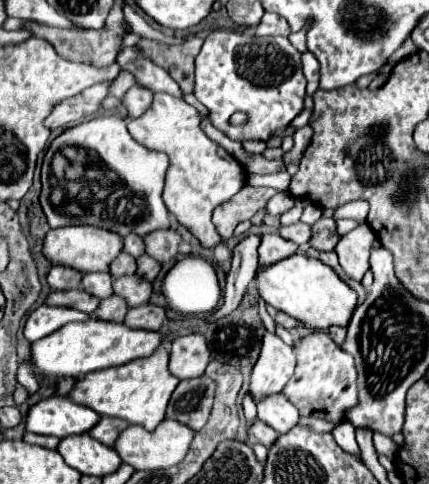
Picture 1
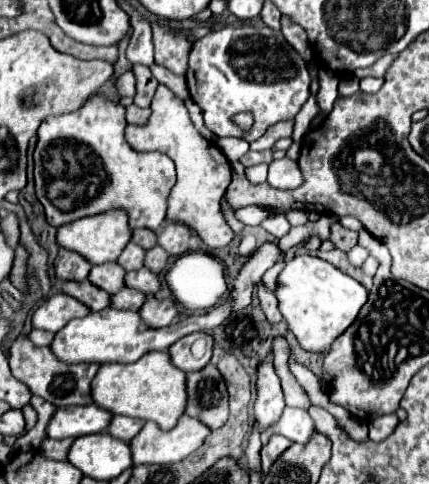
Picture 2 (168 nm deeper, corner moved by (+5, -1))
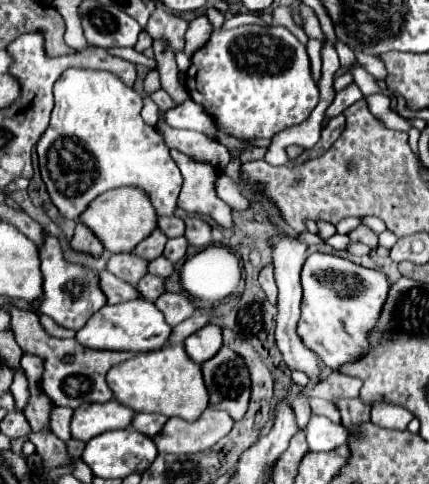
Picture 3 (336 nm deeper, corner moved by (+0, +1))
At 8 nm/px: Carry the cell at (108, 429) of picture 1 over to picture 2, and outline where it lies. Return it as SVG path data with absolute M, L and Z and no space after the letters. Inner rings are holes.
M114 416L110 422L108 432L124 442L130 442L138 430L142 430L142 426L146 424L146 420L138 420L138 418L126 418L126 416Z

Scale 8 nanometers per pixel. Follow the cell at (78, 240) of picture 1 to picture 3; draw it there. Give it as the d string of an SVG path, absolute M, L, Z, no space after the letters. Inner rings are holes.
M131 186L115 188L95 198L95 202L91 202L91 206L79 216L79 222L85 224L111 254L131 252L143 238L147 238L157 228L157 218L151 202L147 202L147 196L141 190L135 190Z

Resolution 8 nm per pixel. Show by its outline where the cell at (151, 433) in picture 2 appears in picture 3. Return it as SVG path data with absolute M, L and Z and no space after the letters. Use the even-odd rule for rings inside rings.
M207 408L195 422L169 418L161 432L153 436L159 454L189 454L209 450L233 428L233 420L223 410Z

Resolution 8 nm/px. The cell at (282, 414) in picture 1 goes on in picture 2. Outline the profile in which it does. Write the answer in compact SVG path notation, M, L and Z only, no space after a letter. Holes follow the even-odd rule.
M286 406L284 414L282 414L280 420L274 424L274 428L268 428L266 432L262 432L260 439L262 446L264 446L268 443L272 434L282 434L282 436L290 438L292 442L306 444L314 432L316 432L314 420L310 420L310 414L308 414L306 410Z

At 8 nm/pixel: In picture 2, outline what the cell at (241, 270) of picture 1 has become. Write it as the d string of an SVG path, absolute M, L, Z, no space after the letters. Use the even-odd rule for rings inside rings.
M224 302L222 306L216 306L204 314L192 314L176 324L170 324L166 328L150 328L138 312L130 312L130 310L118 310L118 308L104 308L100 312L90 312L84 318L76 318L70 320L54 338L52 342L52 350L54 354L70 364L76 362L136 362L140 356L144 356L146 352L152 350L168 350L176 340L180 340L186 334L192 332L206 332L212 330L216 326L220 326L226 318L230 316L230 306L228 302Z

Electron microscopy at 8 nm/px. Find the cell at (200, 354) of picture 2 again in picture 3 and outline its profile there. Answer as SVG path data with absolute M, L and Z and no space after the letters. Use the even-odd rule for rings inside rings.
M207 324L205 328L187 336L185 342L183 342L183 348L187 350L189 358L197 364L203 364L209 358L213 358L219 352L221 346L223 346L221 328L215 326L215 324Z

